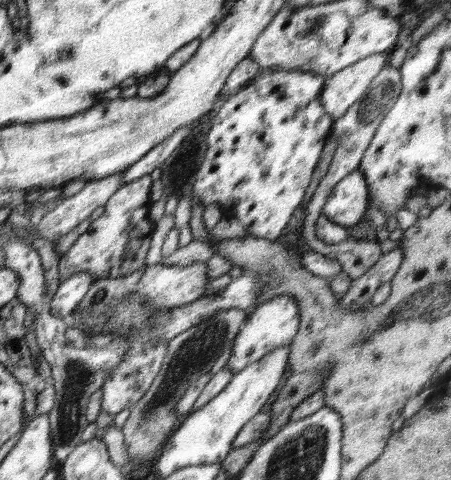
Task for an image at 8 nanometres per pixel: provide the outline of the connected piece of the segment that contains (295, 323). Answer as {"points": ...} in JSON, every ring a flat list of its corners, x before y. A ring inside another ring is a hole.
{"points":[[291,295,275,297,253,308,248,313,242,331,233,341,232,352,225,366,235,374,246,368,248,364,254,364,255,361,262,359,268,352,286,344,290,345,300,329,301,321,302,314,300,314,298,298]]}

